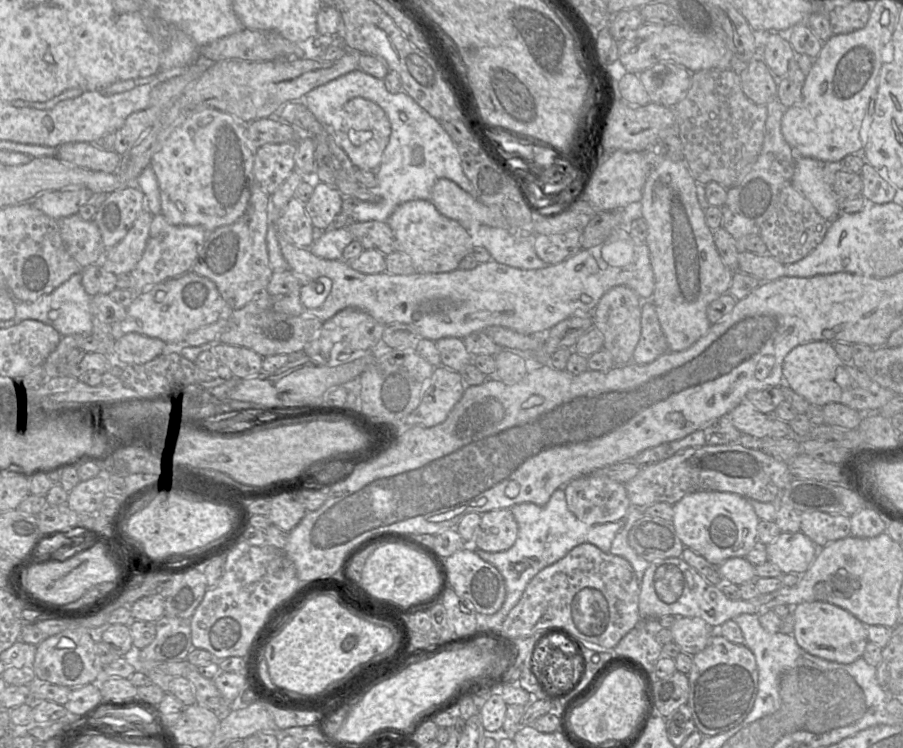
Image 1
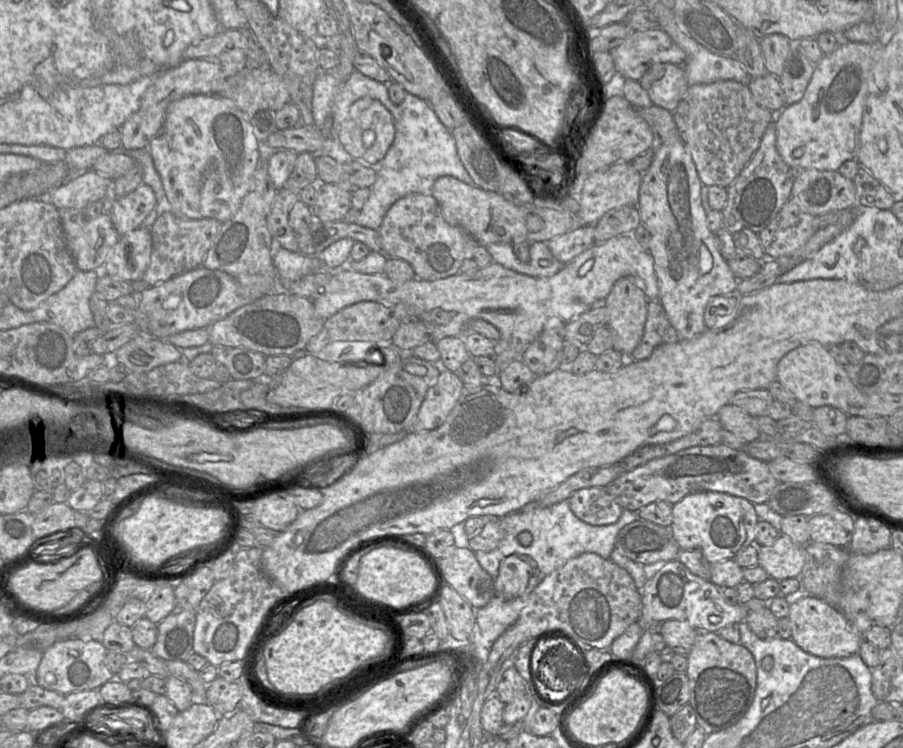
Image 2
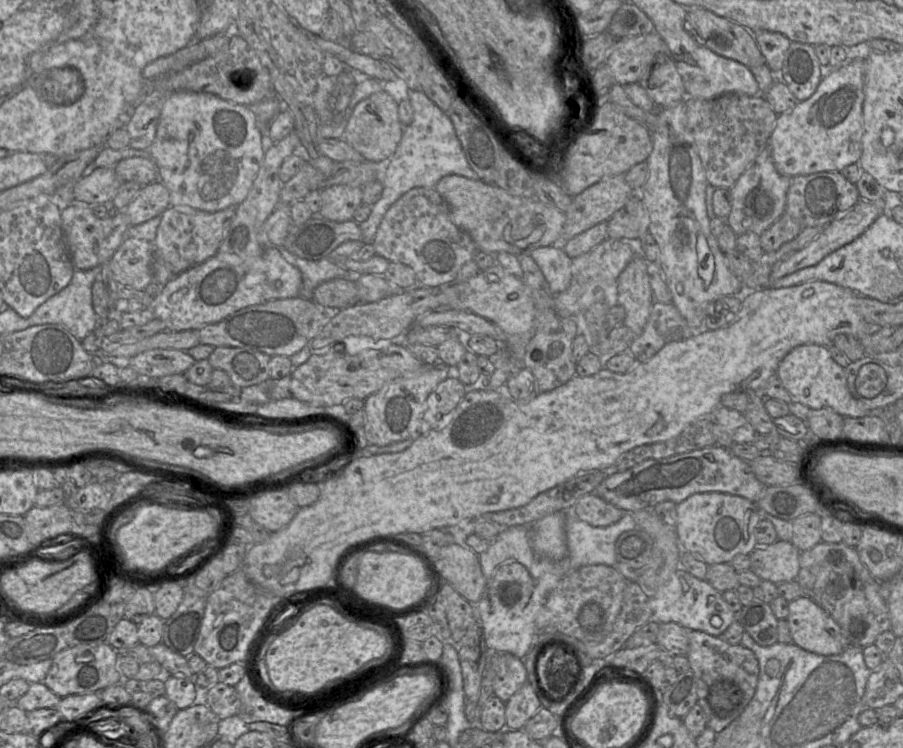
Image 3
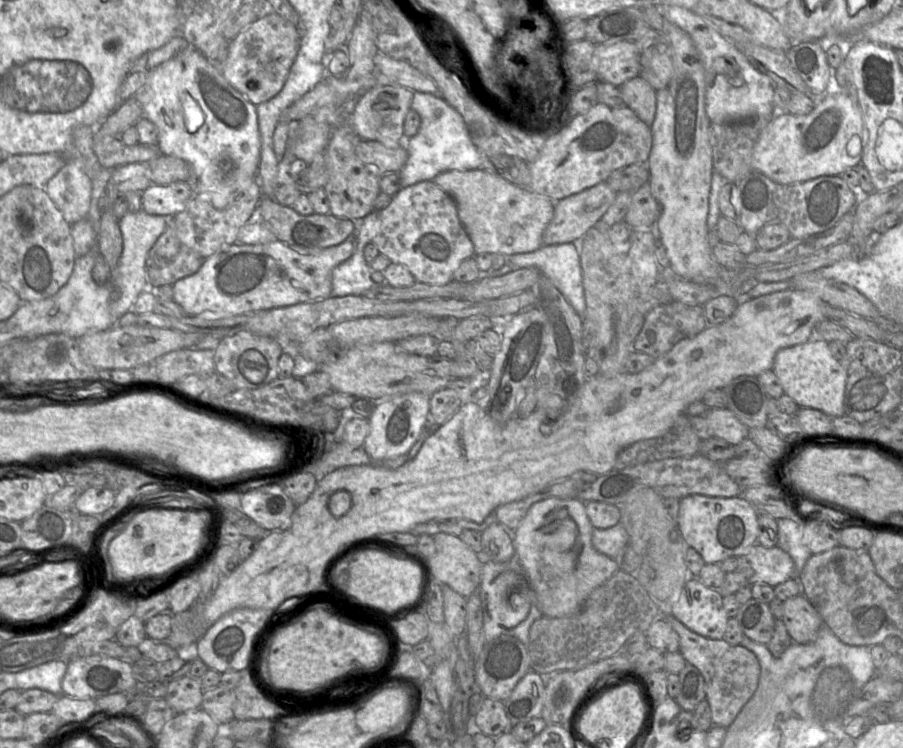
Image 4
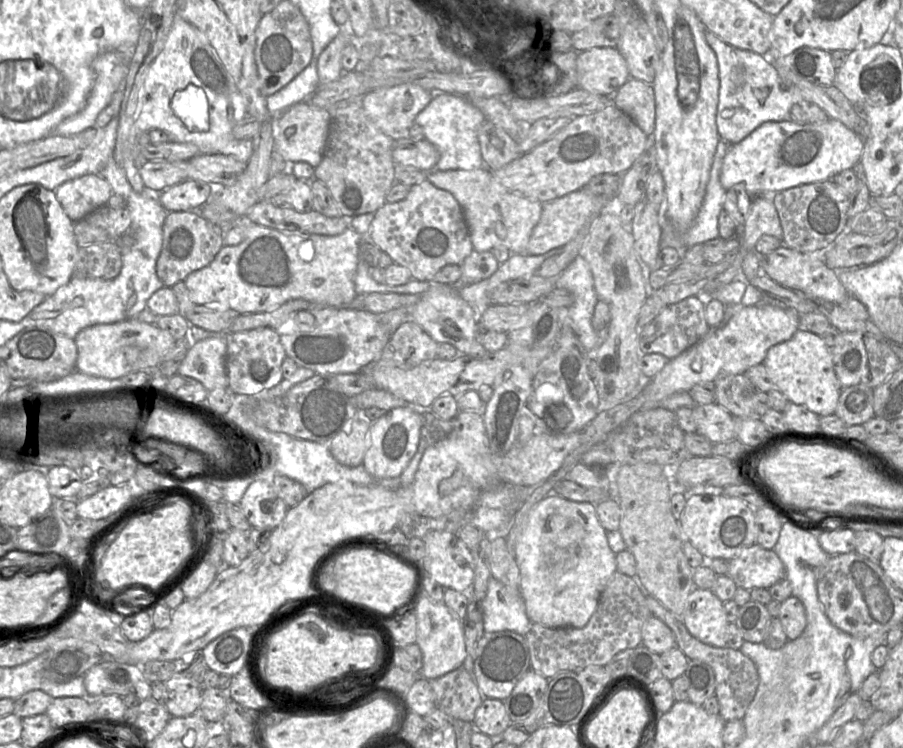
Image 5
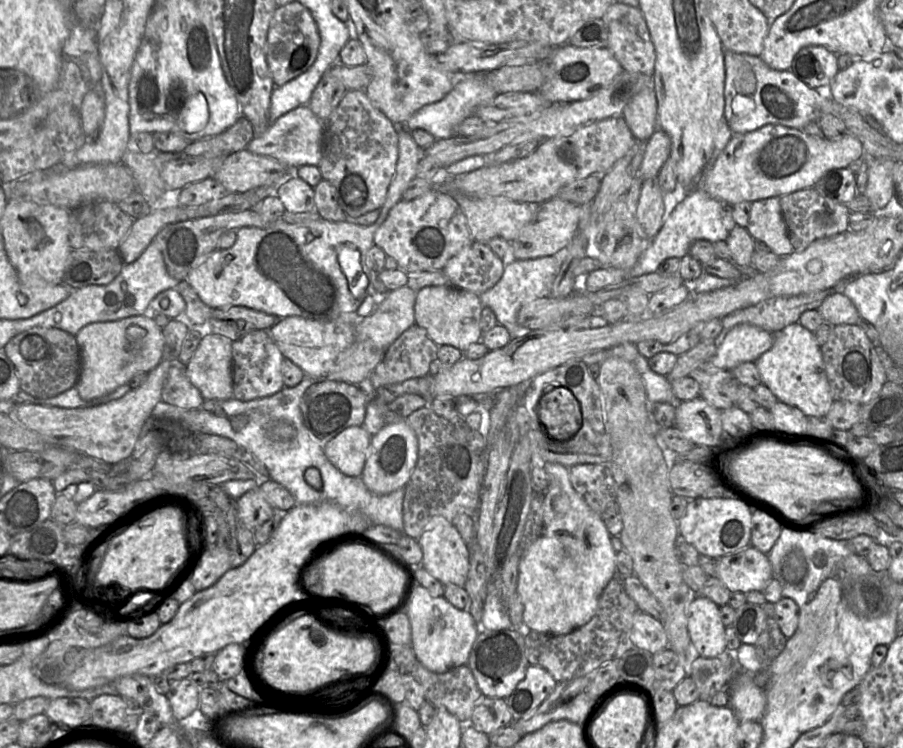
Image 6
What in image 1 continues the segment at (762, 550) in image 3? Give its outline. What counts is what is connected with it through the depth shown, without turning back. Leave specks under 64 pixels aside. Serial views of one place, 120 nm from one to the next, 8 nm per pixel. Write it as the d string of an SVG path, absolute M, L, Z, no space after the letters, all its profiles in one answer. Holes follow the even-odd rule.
M801 531L781 532L773 542L766 545L767 561L776 565L783 574L802 575L812 564L819 549Z

